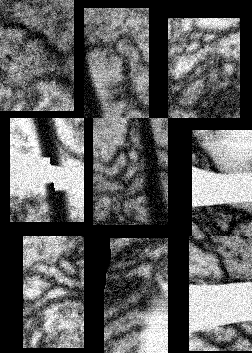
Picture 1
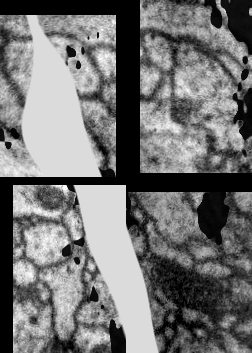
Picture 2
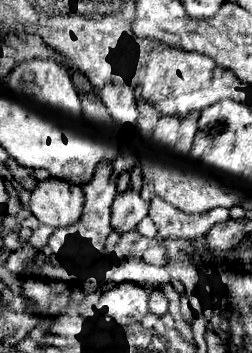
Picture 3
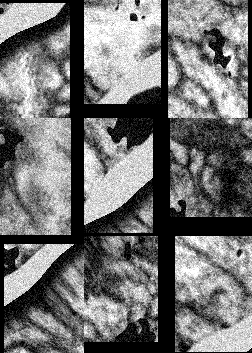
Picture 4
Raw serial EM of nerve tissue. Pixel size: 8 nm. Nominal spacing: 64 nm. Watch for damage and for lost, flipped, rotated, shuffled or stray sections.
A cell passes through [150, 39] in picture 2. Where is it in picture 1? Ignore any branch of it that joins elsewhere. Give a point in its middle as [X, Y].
[103, 60]

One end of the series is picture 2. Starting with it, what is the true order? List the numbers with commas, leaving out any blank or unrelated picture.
2, 4, 3, 1

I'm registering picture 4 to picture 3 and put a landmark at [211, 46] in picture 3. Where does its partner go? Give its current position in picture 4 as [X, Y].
[242, 270]

